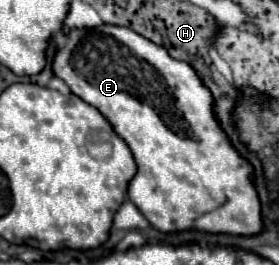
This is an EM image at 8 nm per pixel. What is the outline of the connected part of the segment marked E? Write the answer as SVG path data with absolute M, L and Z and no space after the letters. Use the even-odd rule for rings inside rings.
M101 25L97 29L75 29L67 35L67 45L65 49L59 49L55 53L55 59L53 59L53 71L59 79L63 79L71 91L81 97L85 103L93 105L95 109L99 109L107 121L115 127L117 135L131 147L131 153L135 157L135 163L137 163L137 175L131 179L129 183L129 199L139 207L139 211L145 215L145 219L155 227L159 229L161 233L177 233L177 231L187 231L187 229L197 229L197 231L205 231L205 233L225 233L225 235L257 235L261 233L263 229L263 219L261 219L261 201L259 201L259 195L257 195L257 189L253 185L253 165L241 157L241 153L233 147L233 143L229 141L227 133L223 131L217 115L213 113L213 107L215 107L215 99L209 91L209 87L203 83L203 79L197 75L197 71L185 63L185 61L177 61L173 57L169 57L169 53L163 49L163 47L157 47L155 43L151 43L149 39L141 37L139 33L135 33L133 29L129 27L117 27L117 25ZM181 117L185 119L183 121L183 131L177 131L177 129L171 129L173 123L181 123Z

